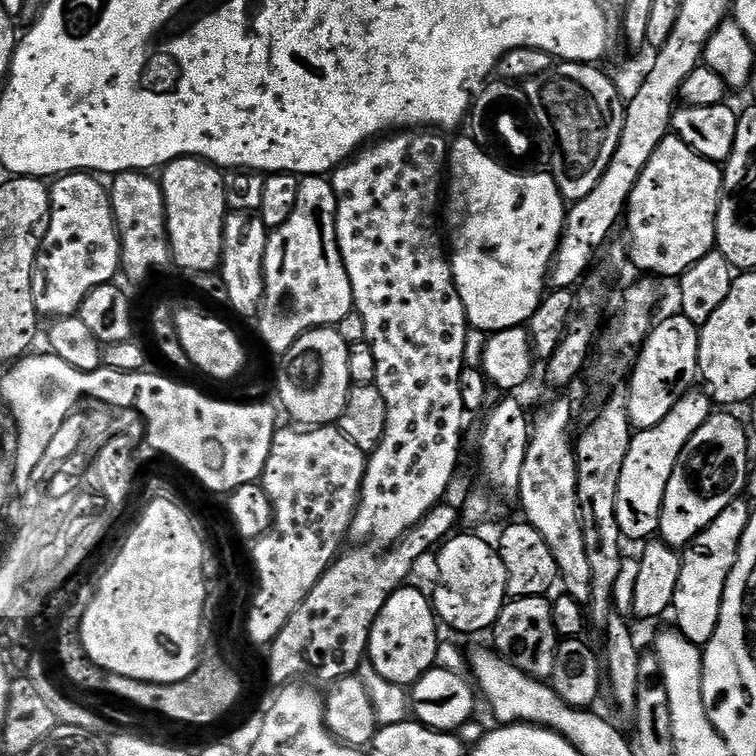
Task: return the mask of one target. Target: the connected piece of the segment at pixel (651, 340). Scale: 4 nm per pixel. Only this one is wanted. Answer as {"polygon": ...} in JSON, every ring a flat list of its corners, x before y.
{"polygon":[[683,314,668,316,657,323,646,337,640,356,626,381,628,387,628,417,633,429,653,428,674,410,676,403,693,391,700,374,698,346,700,328]]}

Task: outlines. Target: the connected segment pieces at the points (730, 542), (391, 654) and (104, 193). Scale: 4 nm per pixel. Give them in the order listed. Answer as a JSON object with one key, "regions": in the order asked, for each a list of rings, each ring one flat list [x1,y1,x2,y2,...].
{"regions":[[[738,498,726,506,726,510,722,510,722,514,718,514,718,518,714,518,714,522,710,522,710,526,706,526,706,530,702,530,702,534,683,549,678,590,674,594,672,608,676,612,675,627,691,644,708,644,718,626,726,582,738,558,742,534,748,525,750,509,747,502,747,499]],[[412,587,399,588,386,606,382,606,372,627,366,653,366,660,373,664,382,678,401,686,415,684,422,674,434,667,436,651,442,643,441,637,436,637,438,617,433,611,433,601]],[[67,172,50,184,50,226,36,255,32,293,41,317,59,318,79,313,90,290,113,283,121,271,120,235,114,222,108,188,99,175]]]}

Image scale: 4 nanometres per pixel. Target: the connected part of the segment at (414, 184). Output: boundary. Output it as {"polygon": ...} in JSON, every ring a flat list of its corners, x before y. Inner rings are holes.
{"polygon":[[408,130,403,134,388,134,383,138,377,139,375,142,369,143,367,146,360,149,355,156,350,160,345,160,335,172,331,173,330,179,332,181,332,189,336,195,336,233,338,234,338,250,342,254,342,262,346,266,346,274,350,278,350,286,352,287,352,302,354,310,358,314,362,314,362,326,366,326,366,334,364,335,365,341,370,346,370,350,374,350,374,362,378,366,378,374,376,375,375,386,382,394,382,402,386,402,386,430,384,431,384,437,382,442,378,442,378,446,368,456,368,469,364,475,364,481,362,482,362,490,360,491,360,504,356,507,356,513,352,519,352,525,348,530,348,540,356,546,391,546,400,540,404,535,407,534,411,528,414,527,418,522,422,522,424,517,430,509,435,508,437,504,441,503,445,499,444,496,448,492,448,487,452,484,452,479,456,476,456,467,460,464,460,439,464,436,464,419,466,419,466,413,462,406,462,386,460,385,460,379,462,378,462,370,465,368,464,355,466,354,466,334,470,331,470,325,468,323,468,315,466,310,462,306,462,298,458,294,456,289,456,283,454,282,454,274,452,273,452,262,449,253,446,251,446,240,442,235,442,228,436,225,436,211,441,211,442,208,442,177,446,172,446,165,448,163,448,150,450,147,449,141,443,140,443,135,437,134,432,130]]}

